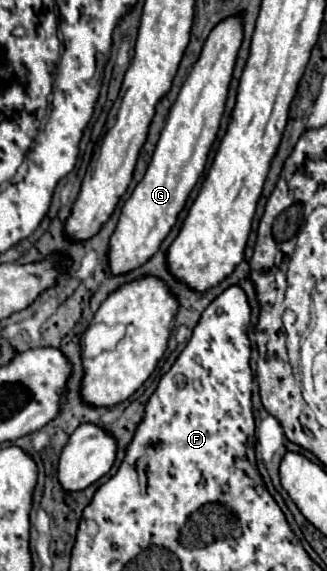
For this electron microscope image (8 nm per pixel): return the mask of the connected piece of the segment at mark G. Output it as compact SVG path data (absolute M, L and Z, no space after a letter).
M227 18L209 34L199 60L195 62L177 96L177 102L173 104L173 110L169 112L147 174L123 206L119 224L111 236L109 268L113 274L129 272L149 260L159 250L169 230L175 226L177 214L183 210L189 192L205 170L207 154L219 130L219 120L225 108L227 88L241 40L243 26L239 18Z

